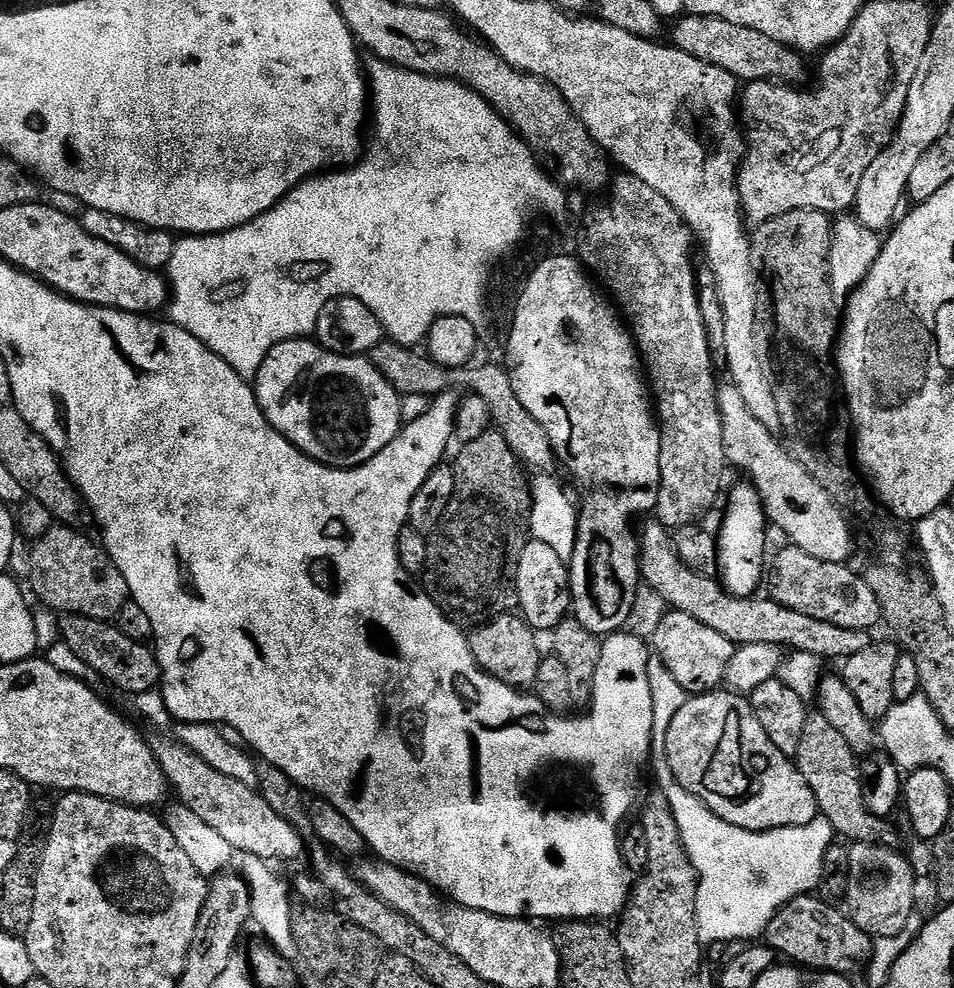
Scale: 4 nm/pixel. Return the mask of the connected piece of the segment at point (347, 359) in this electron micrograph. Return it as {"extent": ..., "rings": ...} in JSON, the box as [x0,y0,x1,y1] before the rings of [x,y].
{"extent":[254,338,401,468],"rings":[[[312,338],[287,340],[270,354],[258,370],[254,381],[256,400],[264,416],[298,450],[327,468],[356,468],[370,462],[400,432],[401,395],[376,369],[368,356],[339,356]]]}

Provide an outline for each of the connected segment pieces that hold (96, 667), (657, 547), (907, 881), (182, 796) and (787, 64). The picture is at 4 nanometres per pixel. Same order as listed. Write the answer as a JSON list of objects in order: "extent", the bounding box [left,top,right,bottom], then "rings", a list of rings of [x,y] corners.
[{"extent":[61,614,163,697],"rings":[[[67,614],[63,615],[61,620],[61,641],[70,647],[82,662],[87,663],[91,673],[98,673],[100,677],[133,697],[155,691],[161,685],[163,672],[160,660],[148,644],[136,643],[132,638],[127,638],[109,621]]]},{"extent":[639,522,873,662],"rings":[[[652,522],[644,529],[639,529],[640,574],[643,583],[647,587],[649,584],[668,603],[667,607],[671,611],[698,618],[698,622],[710,626],[710,630],[718,630],[718,634],[722,634],[722,638],[731,644],[765,644],[781,650],[814,654],[828,662],[846,661],[856,654],[862,654],[862,650],[873,644],[871,631],[855,632],[846,630],[846,626],[834,626],[834,622],[818,622],[818,618],[798,614],[798,610],[790,610],[771,598],[758,600],[751,596],[732,596],[719,579],[690,570],[690,566],[678,558],[672,546],[672,538],[673,533],[659,522]]]},{"extent":[842,844,916,936],"rings":[[[852,844],[848,848],[848,885],[842,901],[849,920],[867,936],[894,936],[902,931],[914,913],[916,873],[907,855],[877,844]]]},{"extent":[151,734,303,862],"rings":[[[164,734],[157,736],[160,737],[151,741],[152,753],[158,758],[174,796],[176,792],[175,799],[198,814],[198,818],[202,818],[202,822],[211,826],[221,838],[226,838],[226,842],[230,842],[236,852],[254,854],[254,858],[269,862],[296,860],[303,854],[301,829],[295,828],[290,821],[277,814],[256,788],[238,782],[238,778],[230,778],[225,772],[214,770],[210,762],[202,762],[198,754],[191,752],[179,740],[167,740]]]},{"extent":[671,14,808,86],"rings":[[[691,14],[681,17],[672,28],[671,47],[726,70],[740,82],[775,80],[793,86],[805,83],[803,80],[808,76],[807,70],[804,69],[805,57],[797,49],[788,48],[782,42],[774,42],[774,38],[761,34],[759,30],[734,26],[734,22],[726,22],[722,18]]]}]

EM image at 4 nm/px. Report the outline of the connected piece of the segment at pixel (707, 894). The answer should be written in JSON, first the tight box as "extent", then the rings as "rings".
{"extent":[647,655,834,946],"rings":[[[649,655],[647,670],[650,675],[650,692],[654,707],[651,757],[649,769],[656,782],[655,787],[666,794],[678,834],[692,869],[696,872],[696,925],[701,945],[725,946],[736,941],[756,942],[761,939],[770,924],[770,918],[786,902],[799,896],[815,893],[824,873],[824,859],[833,847],[834,833],[830,822],[817,818],[806,826],[775,828],[769,832],[742,830],[722,818],[718,818],[698,798],[694,798],[674,778],[666,752],[666,739],[670,723],[682,710],[688,693],[678,685],[660,656]]]}

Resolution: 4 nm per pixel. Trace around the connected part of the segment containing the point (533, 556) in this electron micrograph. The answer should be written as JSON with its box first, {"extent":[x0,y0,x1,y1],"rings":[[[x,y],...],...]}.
{"extent":[518,539,572,634],"rings":[[[529,539],[518,558],[518,612],[537,634],[551,633],[563,620],[569,619],[572,607],[572,582],[569,565],[546,542]]]}

